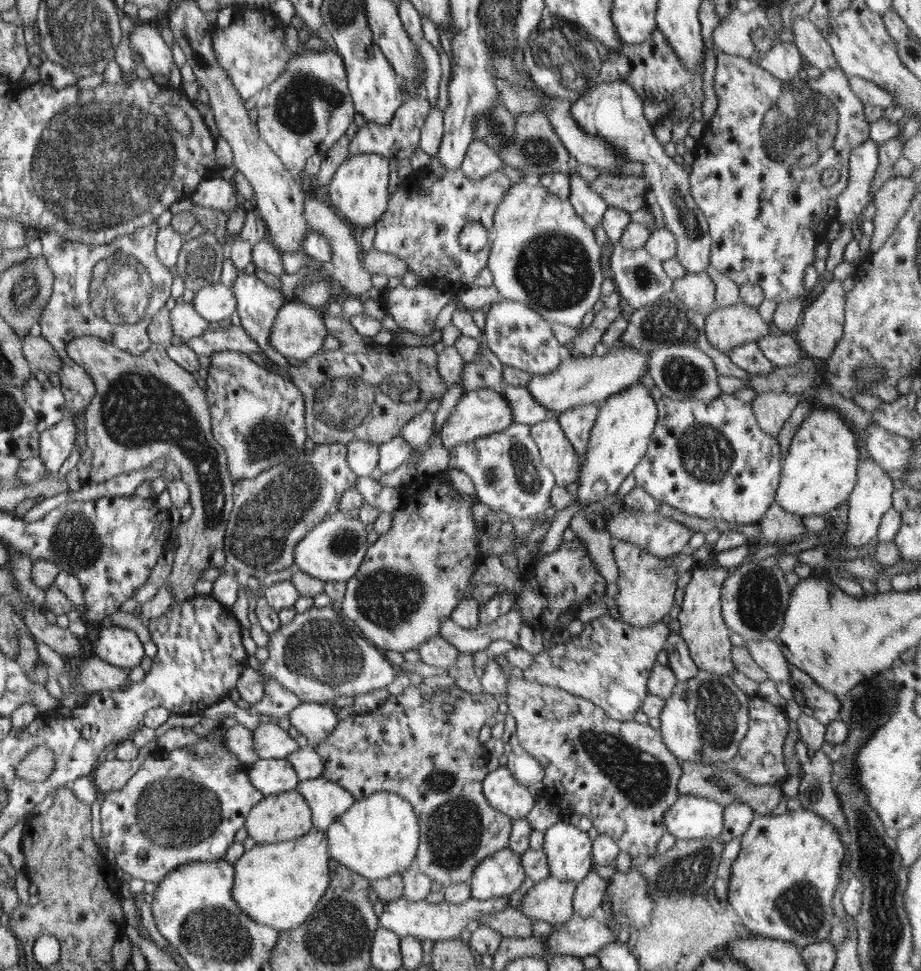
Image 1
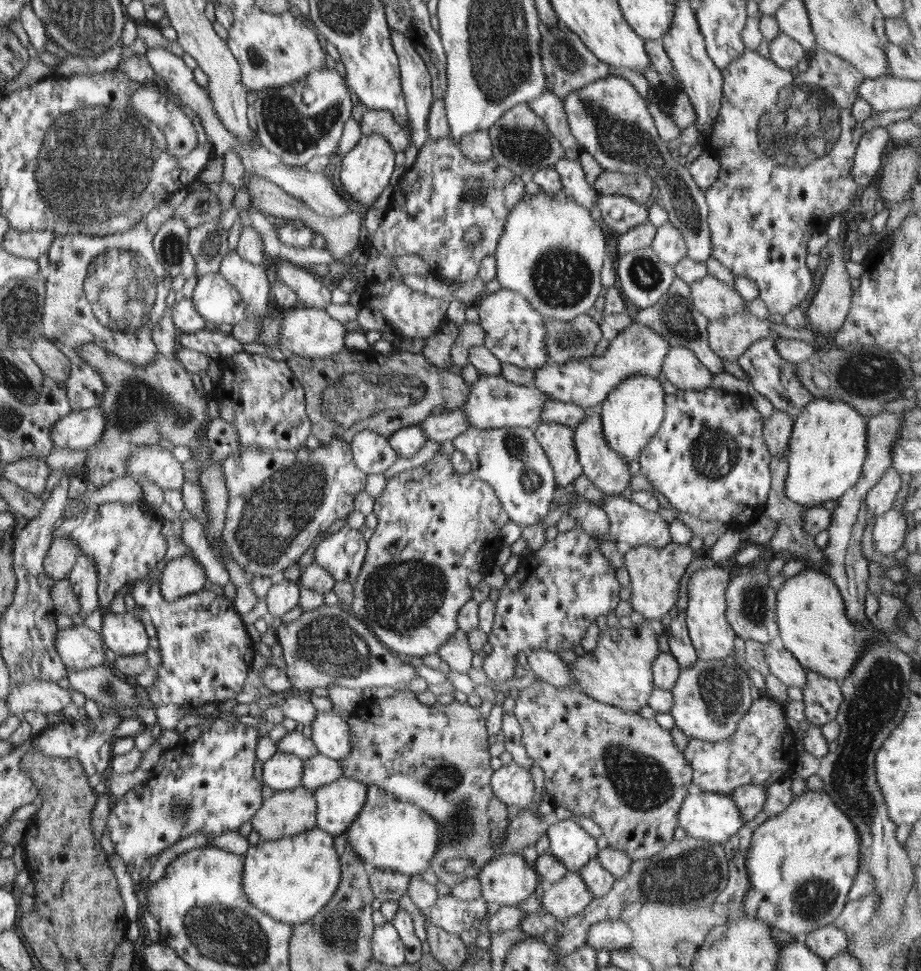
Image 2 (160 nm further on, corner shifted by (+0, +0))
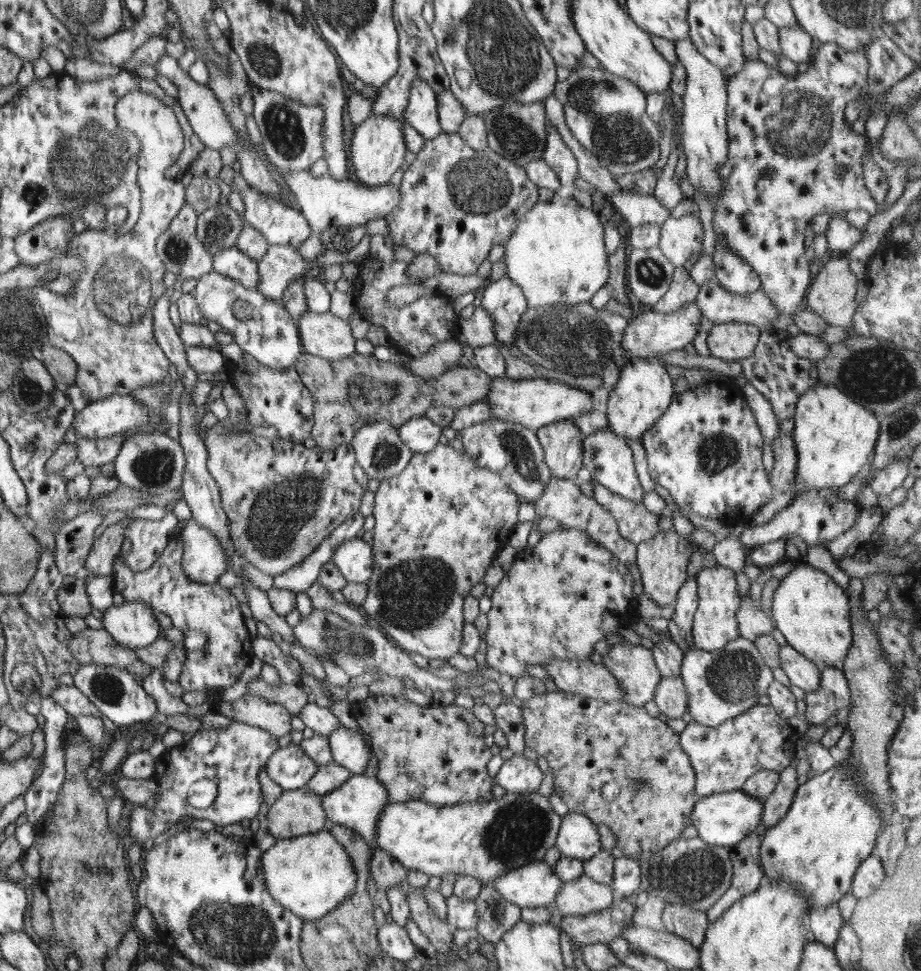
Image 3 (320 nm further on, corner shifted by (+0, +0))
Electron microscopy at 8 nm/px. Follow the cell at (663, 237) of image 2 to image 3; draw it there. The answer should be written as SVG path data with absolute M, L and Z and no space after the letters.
M699 213L668 217L661 225L659 248L676 267L684 267L692 255L703 251L703 224Z

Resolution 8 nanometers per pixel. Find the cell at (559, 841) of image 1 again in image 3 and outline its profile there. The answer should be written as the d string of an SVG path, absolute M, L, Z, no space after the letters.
M570 813L562 817L556 848L561 857L584 862L601 850L597 824L584 814Z

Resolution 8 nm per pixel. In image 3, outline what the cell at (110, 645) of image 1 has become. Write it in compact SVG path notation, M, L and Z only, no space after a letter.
M124 601L121 605L112 605L103 612L101 618L106 629L120 645L136 650L151 645L158 637L162 636L160 624L154 617L153 608L142 601Z

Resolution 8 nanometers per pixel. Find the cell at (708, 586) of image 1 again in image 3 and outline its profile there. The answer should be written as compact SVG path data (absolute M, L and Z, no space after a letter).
M717 564L712 568L702 569L696 578L699 603L693 618L693 641L696 648L715 651L739 637L739 626L735 616L741 605L741 596L738 594L736 573Z

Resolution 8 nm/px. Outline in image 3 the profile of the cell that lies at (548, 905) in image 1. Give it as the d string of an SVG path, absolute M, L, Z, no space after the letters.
M583 874L576 880L563 883L556 895L554 905L558 906L558 910L563 915L586 915L610 907L617 897L612 885L593 881L592 878Z

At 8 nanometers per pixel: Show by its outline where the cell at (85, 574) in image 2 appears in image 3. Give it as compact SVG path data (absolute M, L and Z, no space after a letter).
M120 520L120 522L108 526L100 539L95 539L83 568L86 579L94 575L112 576L113 562L121 550L126 525L128 525L128 520Z

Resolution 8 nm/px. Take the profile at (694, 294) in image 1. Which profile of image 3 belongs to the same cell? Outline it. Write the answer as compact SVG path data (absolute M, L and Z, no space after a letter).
M715 278L700 287L696 304L703 318L713 325L734 322L771 330L772 320L779 317L776 306L762 290L750 295L728 293Z

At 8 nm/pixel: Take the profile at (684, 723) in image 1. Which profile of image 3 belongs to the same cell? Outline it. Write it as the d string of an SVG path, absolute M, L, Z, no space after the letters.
M740 636L715 651L694 647L683 653L680 677L689 698L686 720L694 720L696 724L710 728L718 728L722 722L758 705L760 696L767 694L770 684L775 681L772 669L760 654L755 641Z

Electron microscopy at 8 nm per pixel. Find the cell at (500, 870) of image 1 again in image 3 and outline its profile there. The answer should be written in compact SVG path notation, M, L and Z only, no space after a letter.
M541 861L512 869L491 884L516 906L538 908L554 904L563 882L551 866Z

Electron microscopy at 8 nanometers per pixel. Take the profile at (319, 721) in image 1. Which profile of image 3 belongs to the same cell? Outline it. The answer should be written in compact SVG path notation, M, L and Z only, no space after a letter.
M340 726L340 729L328 736L328 746L332 760L338 766L346 768L352 775L362 775L366 771L370 752L360 732Z

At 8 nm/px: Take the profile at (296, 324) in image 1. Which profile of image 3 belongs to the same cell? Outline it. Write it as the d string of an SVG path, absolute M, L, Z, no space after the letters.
M308 311L296 323L303 350L308 354L338 361L356 352L349 322L336 318L330 312Z

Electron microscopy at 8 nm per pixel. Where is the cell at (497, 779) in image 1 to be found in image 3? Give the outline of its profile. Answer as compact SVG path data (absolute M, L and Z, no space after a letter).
M514 755L503 762L494 780L510 794L532 794L538 791L543 778L544 774L536 763L523 755Z

